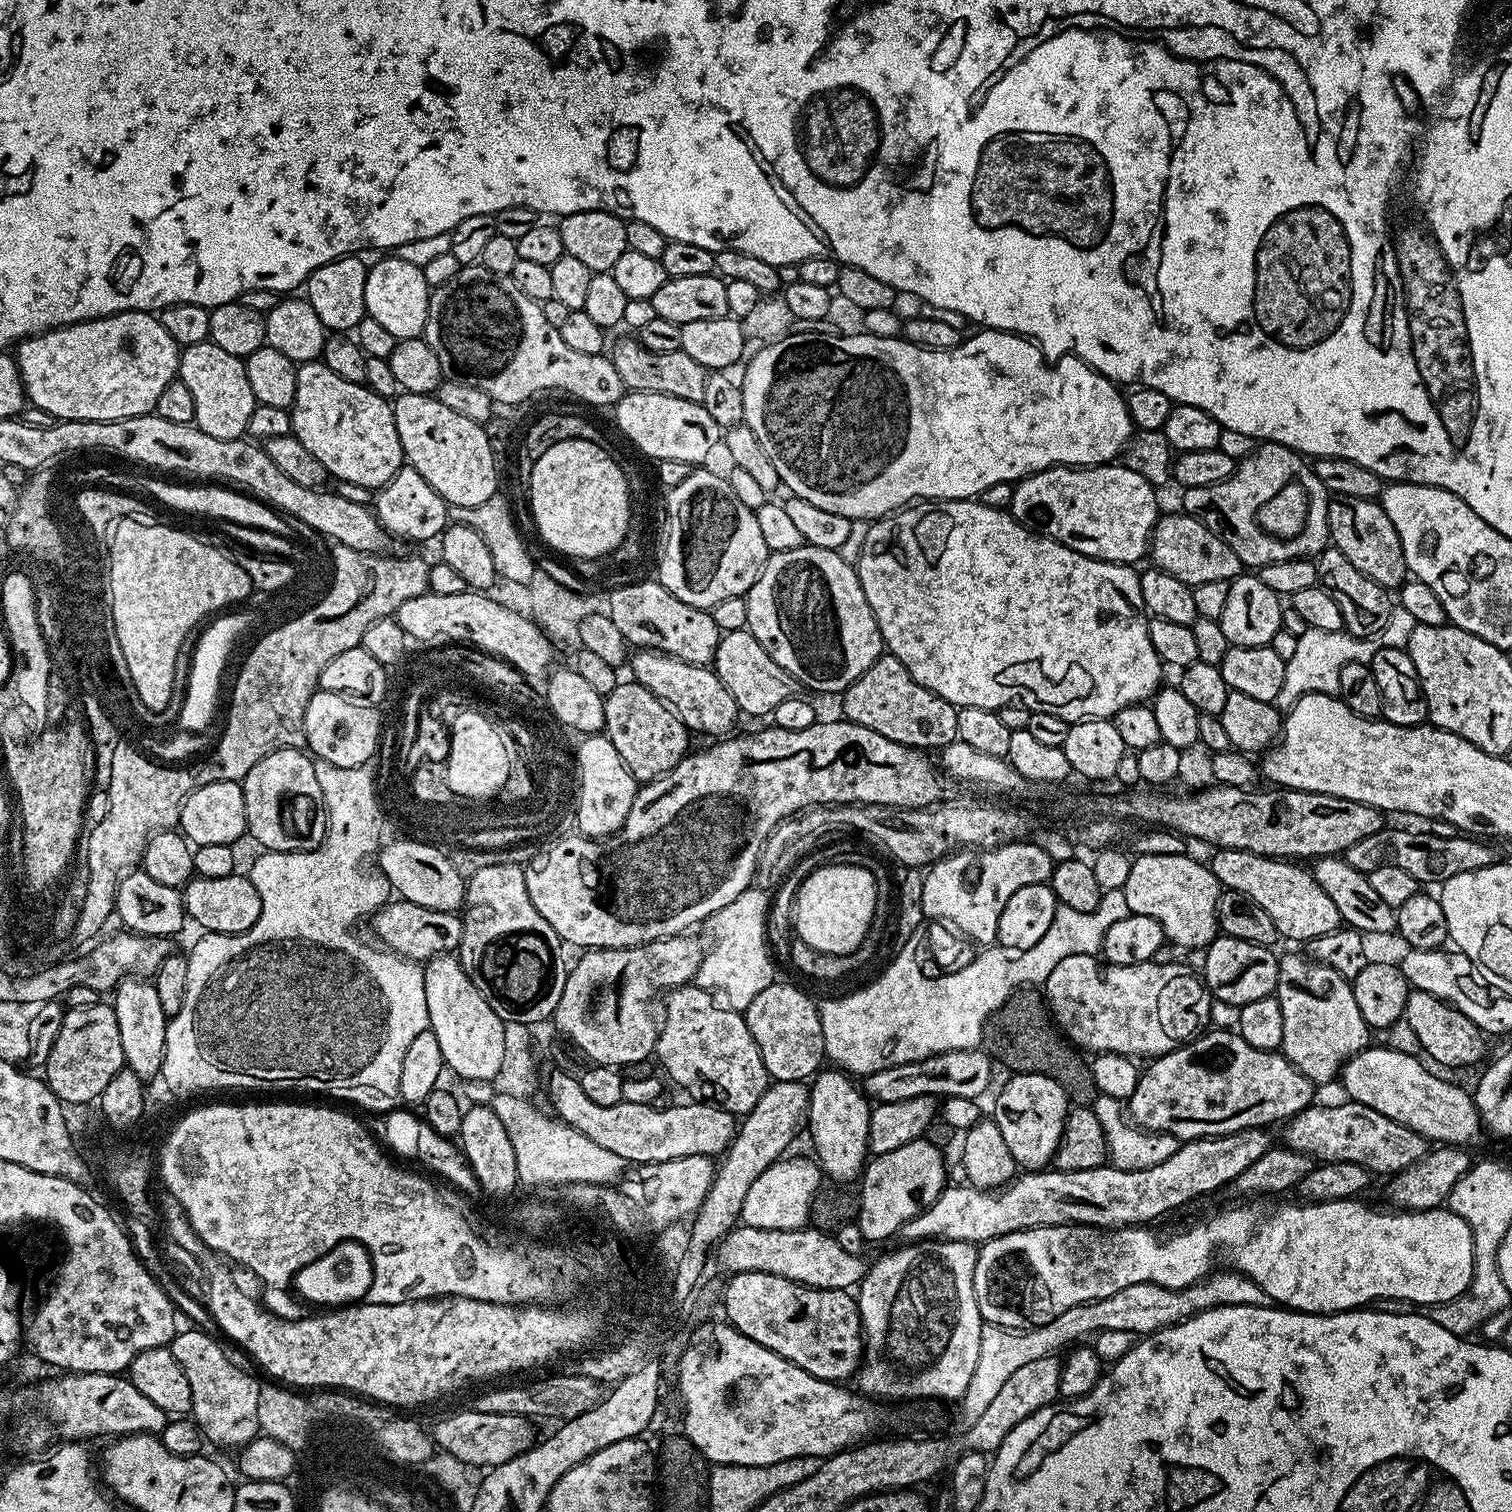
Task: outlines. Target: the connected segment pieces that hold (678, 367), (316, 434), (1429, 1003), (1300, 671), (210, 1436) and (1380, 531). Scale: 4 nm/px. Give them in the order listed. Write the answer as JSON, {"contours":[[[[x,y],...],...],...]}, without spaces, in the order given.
{"contours":[[[[639,339],[620,340],[610,348],[610,359],[618,378],[622,378],[625,389],[650,394],[670,394],[674,398],[686,398],[695,404],[701,403],[706,389],[709,370],[694,362],[682,351],[670,354],[656,354],[654,350],[640,347]]],[[[322,362],[299,365],[296,377],[298,390],[290,409],[291,435],[296,436],[318,462],[322,462],[329,477],[373,490],[389,484],[394,474],[406,464],[392,404],[364,384],[338,378],[338,374]]],[[[1415,990],[1408,993],[1408,1005],[1404,1007],[1403,1019],[1410,1022],[1414,1034],[1418,1034],[1418,1042],[1423,1055],[1433,1065],[1441,1064],[1444,1068],[1468,1068],[1480,1060],[1484,1052],[1485,1033],[1462,1010],[1444,1000],[1434,998],[1434,994],[1426,994]]],[[[1308,627],[1306,634],[1297,636],[1296,641],[1298,646],[1294,649],[1294,655],[1284,661],[1286,678],[1282,678],[1282,690],[1278,690],[1278,698],[1274,701],[1281,710],[1293,708],[1298,698],[1311,692],[1339,693],[1342,666],[1350,666],[1350,662],[1365,662],[1374,651],[1371,639],[1351,636],[1345,631],[1331,632]]],[[[195,1330],[177,1331],[170,1345],[174,1358],[190,1382],[192,1395],[191,1419],[195,1421],[201,1437],[220,1448],[239,1449],[261,1435],[258,1424],[259,1383],[248,1372],[243,1372],[224,1353],[216,1336],[207,1336]]],[[[1332,496],[1328,501],[1328,538],[1331,547],[1342,550],[1366,578],[1378,582],[1378,586],[1389,590],[1399,589],[1409,579],[1406,554],[1402,554],[1402,542],[1394,522],[1386,518],[1386,510],[1376,500],[1363,500],[1349,496]]]]}

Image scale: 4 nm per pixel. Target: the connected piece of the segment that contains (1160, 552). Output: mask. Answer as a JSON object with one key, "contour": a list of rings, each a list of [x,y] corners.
{"contour":[[[1164,514],[1156,521],[1150,541],[1150,560],[1155,567],[1193,586],[1215,580],[1231,582],[1241,575],[1242,565],[1238,554],[1230,550],[1226,541],[1210,531],[1203,520],[1196,520],[1187,514],[1179,515]]]}

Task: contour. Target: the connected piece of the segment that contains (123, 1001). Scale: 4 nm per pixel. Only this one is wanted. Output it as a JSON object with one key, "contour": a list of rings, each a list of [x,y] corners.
{"contour":[[[125,978],[114,989],[114,1007],[118,1018],[118,1034],[122,1034],[122,1054],[127,1068],[134,1070],[139,1080],[151,1082],[160,1076],[160,1067],[164,1065],[164,1047],[166,1046],[166,1030],[169,1016],[162,1010],[162,1002],[158,1002],[158,990],[155,983],[144,978]]]}

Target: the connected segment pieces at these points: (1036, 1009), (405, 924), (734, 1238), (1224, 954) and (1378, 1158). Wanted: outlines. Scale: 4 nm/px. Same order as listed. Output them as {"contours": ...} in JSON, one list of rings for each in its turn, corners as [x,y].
{"contours":[[[[1013,995],[988,1017],[982,1044],[993,1061],[1000,1063],[1001,1060],[1009,1068],[1009,1073],[1025,1072],[1054,1078],[1073,1105],[1095,1105],[1098,1093],[1089,1061],[1083,1060],[1080,1057],[1083,1055],[1062,1035],[1043,999],[1031,1000],[1028,996]]],[[[393,899],[371,917],[370,923],[376,927],[376,936],[389,952],[397,952],[405,960],[427,962],[434,956],[455,953],[460,946],[463,919],[456,912],[430,910],[409,900]]],[[[742,1224],[729,1230],[715,1245],[712,1258],[722,1271],[732,1276],[742,1272],[764,1272],[816,1289],[855,1289],[866,1271],[863,1255],[855,1256],[842,1250],[835,1235],[811,1226],[780,1231]]],[[[1217,935],[1216,939],[1204,949],[1205,964],[1202,967],[1202,979],[1204,987],[1212,993],[1217,1001],[1239,1006],[1246,1002],[1258,1002],[1258,998],[1266,998],[1273,995],[1278,982],[1278,970],[1280,961],[1277,953],[1272,953],[1273,949],[1266,944],[1255,944],[1254,942],[1242,942],[1242,938],[1233,936]]],[[[1316,1102],[1303,1108],[1297,1116],[1283,1125],[1283,1147],[1298,1150],[1311,1156],[1313,1161],[1325,1164],[1358,1162],[1373,1174],[1381,1172],[1384,1178],[1414,1166],[1429,1151],[1429,1141],[1410,1130],[1410,1126],[1402,1126],[1402,1122],[1386,1118],[1386,1114],[1370,1110],[1370,1106],[1355,1102],[1343,1103],[1332,1105]]]]}

